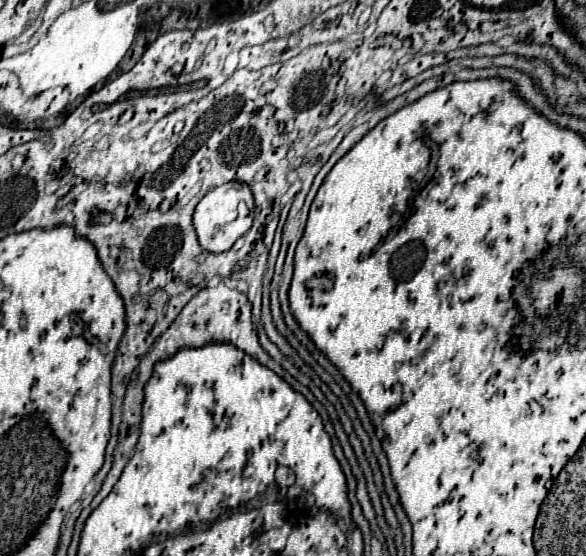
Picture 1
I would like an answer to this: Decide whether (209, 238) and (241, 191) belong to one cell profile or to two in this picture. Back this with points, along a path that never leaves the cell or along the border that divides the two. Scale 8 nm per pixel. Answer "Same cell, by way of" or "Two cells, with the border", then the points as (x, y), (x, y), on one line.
Same cell, by way of (207, 236)

